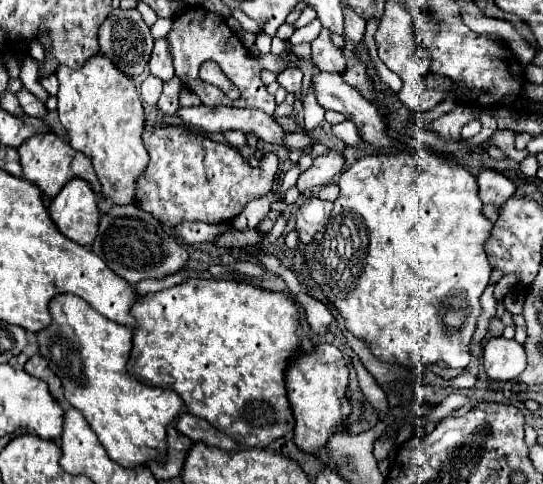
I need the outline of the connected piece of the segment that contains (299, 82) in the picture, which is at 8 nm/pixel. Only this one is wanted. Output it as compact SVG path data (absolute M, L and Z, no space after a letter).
M287 68L283 70L279 76L277 76L277 82L289 92L289 94L295 94L301 90L303 86L303 72L297 70L297 68Z

